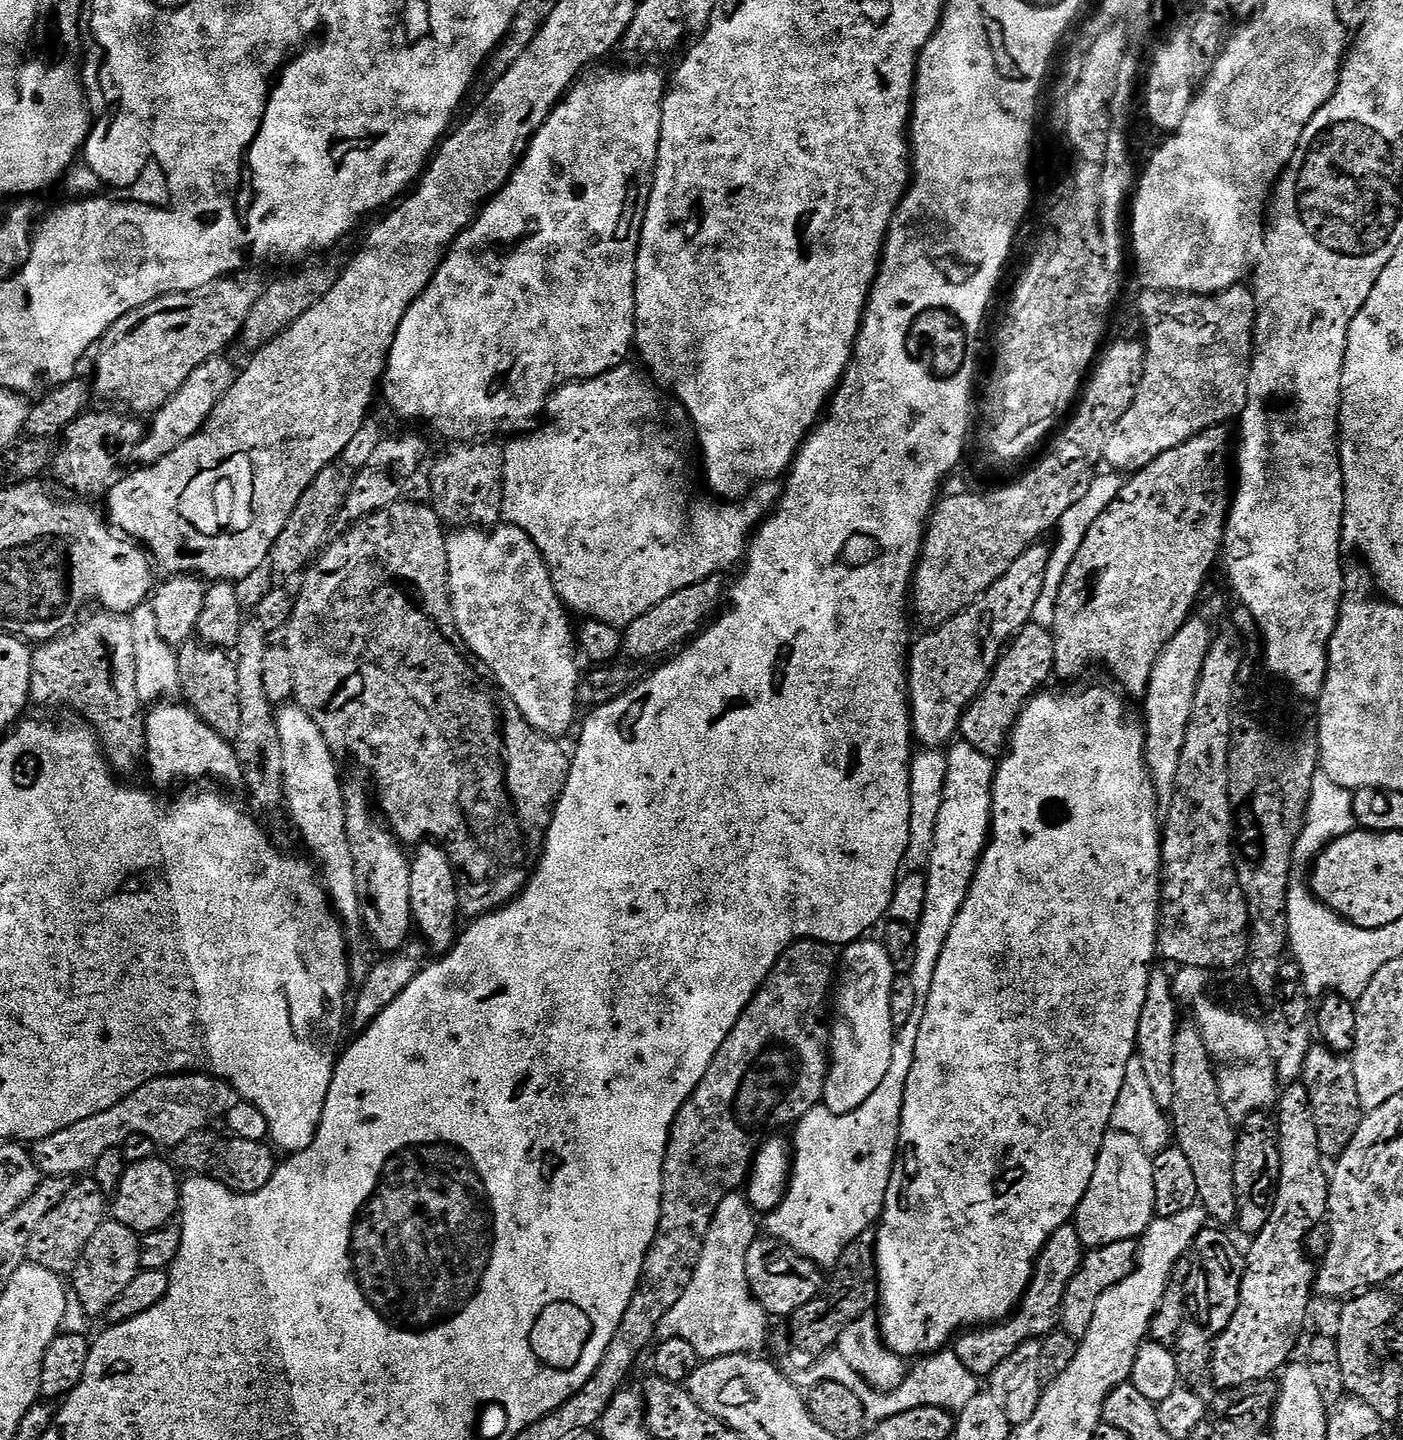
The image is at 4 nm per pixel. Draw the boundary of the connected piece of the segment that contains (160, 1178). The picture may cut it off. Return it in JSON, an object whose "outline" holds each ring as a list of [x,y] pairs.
{"outline":[[[153,1158],[129,1163],[124,1169],[120,1184],[114,1188],[116,1197],[113,1200],[111,1197],[110,1200],[111,1215],[134,1233],[143,1234],[169,1227],[177,1215],[180,1206],[178,1173],[167,1159],[164,1160]]]}

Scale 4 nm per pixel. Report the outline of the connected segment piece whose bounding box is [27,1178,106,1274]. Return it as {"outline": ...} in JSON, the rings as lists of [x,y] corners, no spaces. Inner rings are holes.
{"outline":[[[84,1178],[76,1183],[69,1187],[66,1198],[62,1198],[62,1202],[58,1202],[58,1206],[54,1206],[54,1210],[50,1210],[50,1214],[46,1214],[46,1218],[42,1218],[42,1222],[38,1222],[38,1230],[34,1230],[28,1243],[27,1259],[31,1263],[57,1274],[64,1274],[75,1268],[76,1261],[79,1260],[86,1242],[90,1242],[90,1238],[94,1238],[94,1230],[98,1230],[98,1226],[106,1219],[105,1189],[96,1185],[92,1178]]]}

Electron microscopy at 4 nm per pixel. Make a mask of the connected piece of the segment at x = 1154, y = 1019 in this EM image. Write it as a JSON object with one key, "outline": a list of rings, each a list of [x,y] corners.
{"outline":[[[1149,971],[1146,1002],[1138,1018],[1138,1034],[1134,1056],[1140,1061],[1143,1083],[1148,1085],[1156,1099],[1156,1105],[1162,1110],[1171,1109],[1174,1098],[1174,1084],[1170,1078],[1170,1069],[1174,1066],[1174,1038],[1178,1021],[1176,1021],[1178,1004],[1172,995],[1172,981],[1169,973]]]}

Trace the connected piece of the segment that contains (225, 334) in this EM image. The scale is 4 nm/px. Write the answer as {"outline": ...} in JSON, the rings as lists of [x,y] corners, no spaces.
{"outline":[[[248,271],[215,280],[198,292],[171,292],[154,302],[146,302],[146,306],[138,306],[122,314],[122,318],[118,318],[118,322],[106,330],[94,352],[96,377],[90,380],[90,388],[95,398],[109,400],[136,418],[151,417],[153,412],[166,406],[166,402],[178,394],[178,386],[182,386],[182,382],[186,382],[186,378],[190,378],[190,374],[194,374],[202,362],[221,355],[225,351],[224,347],[239,337],[254,302],[258,302],[266,287],[265,281],[260,281]]]}

